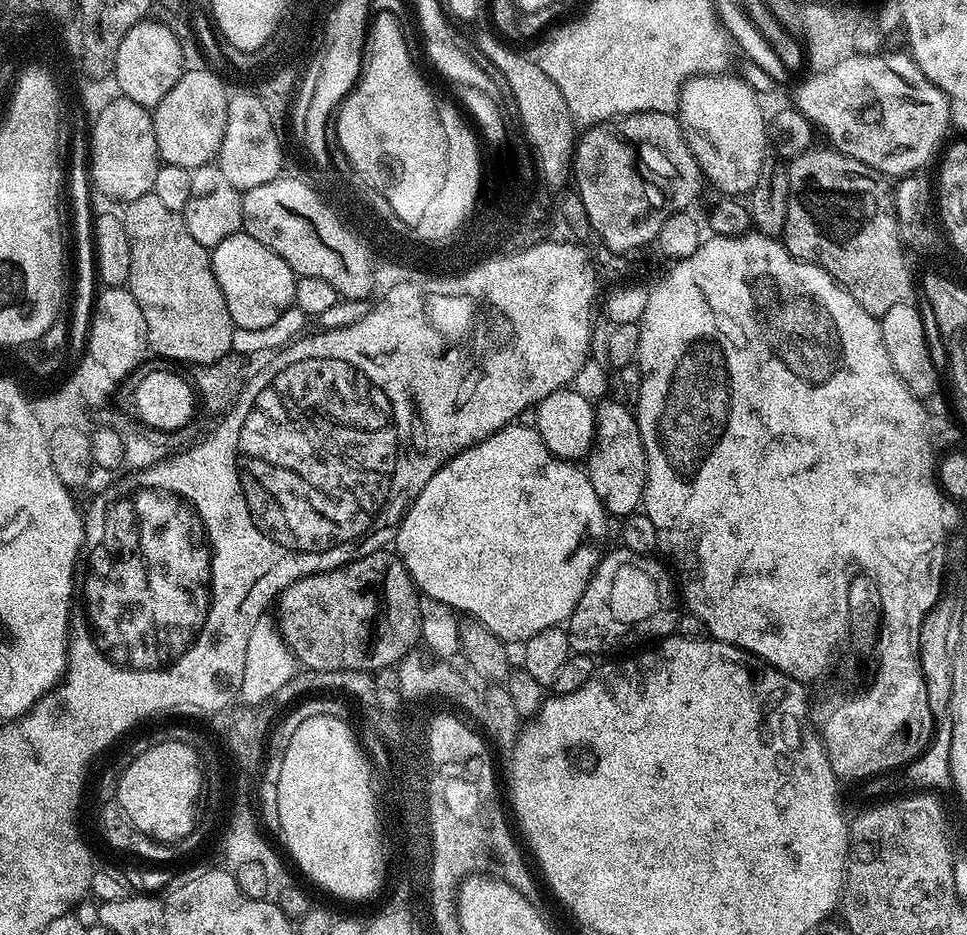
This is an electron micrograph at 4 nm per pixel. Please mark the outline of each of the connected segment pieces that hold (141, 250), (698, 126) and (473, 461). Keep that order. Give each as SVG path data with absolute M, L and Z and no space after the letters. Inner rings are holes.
M152 192L142 194L142 198L127 201L122 219L126 226L126 238L130 238L130 274L127 287L134 294L138 306L142 306L142 318L146 318L148 346L153 353L168 360L181 360L191 366L218 362L232 352L232 329L230 310L226 298L214 278L212 257L209 249L203 248L186 230L186 222L181 213L170 210Z
M713 74L711 76L696 76L692 77L691 80L688 80L687 83L684 84L684 87L680 92L680 107L678 109L678 119L680 121L680 125L683 126L684 136L687 138L687 144L690 146L691 152L694 154L695 160L700 166L701 175L707 181L709 179L712 182L713 186L722 192L720 193L721 195L730 198L736 198L741 195L741 190L744 190L744 192L750 192L753 187L756 186L761 168L765 160L768 158L770 143L768 120L762 116L762 109L759 106L756 92L754 92L754 90L739 77L733 76L732 78L731 76L732 75L730 74Z
M513 422L498 430L490 439L478 442L472 448L453 456L438 469L434 478L430 478L430 482L426 482L422 494L418 494L415 502L407 508L396 530L394 551L421 593L445 603L457 613L472 616L468 618L484 625L498 639L514 646L534 638L534 634L542 634L542 630L561 627L572 617L572 611L578 606L578 598L582 598L594 570L600 565L600 557L605 555L604 539L608 536L608 523L610 517L594 494L594 486L587 471L579 463L560 460L555 456L535 428L527 428L519 422Z

